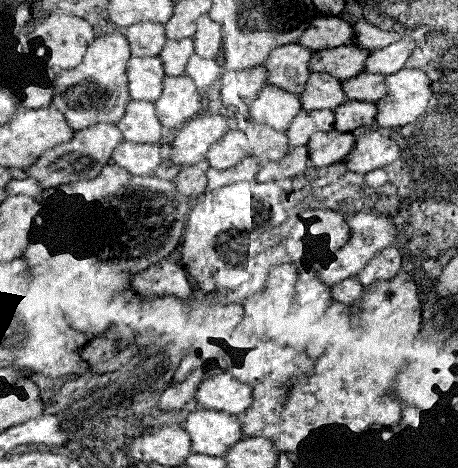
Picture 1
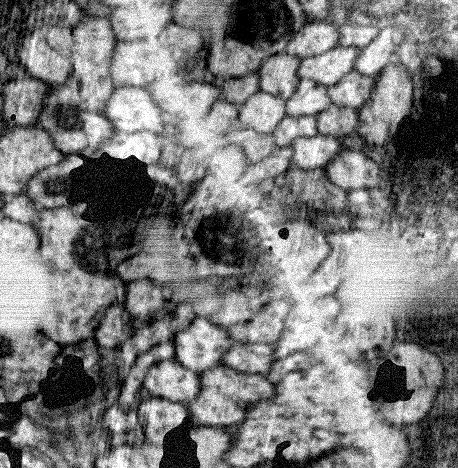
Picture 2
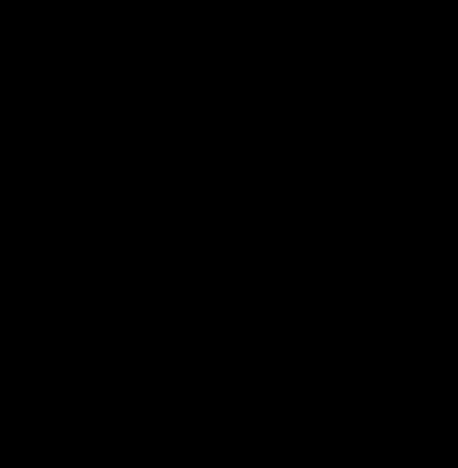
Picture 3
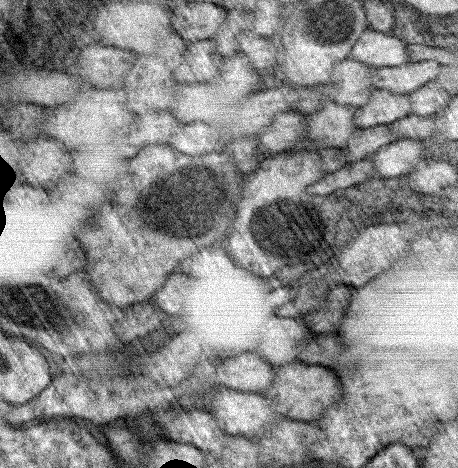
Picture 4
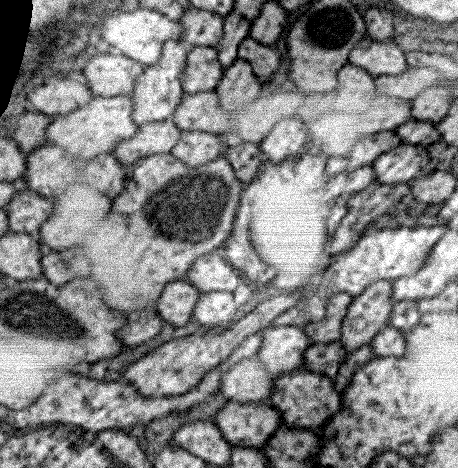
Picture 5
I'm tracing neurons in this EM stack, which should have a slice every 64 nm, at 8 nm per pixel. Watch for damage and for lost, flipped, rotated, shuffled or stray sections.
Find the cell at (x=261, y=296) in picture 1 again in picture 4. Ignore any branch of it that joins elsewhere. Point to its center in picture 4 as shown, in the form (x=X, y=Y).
(x=327, y=320)

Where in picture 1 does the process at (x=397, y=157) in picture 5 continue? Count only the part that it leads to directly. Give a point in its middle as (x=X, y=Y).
(x=327, y=148)

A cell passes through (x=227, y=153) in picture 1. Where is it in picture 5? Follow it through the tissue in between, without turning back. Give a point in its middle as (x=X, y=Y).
(x=288, y=136)

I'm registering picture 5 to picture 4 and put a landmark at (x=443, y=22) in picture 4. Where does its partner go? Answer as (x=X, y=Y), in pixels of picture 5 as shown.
(x=439, y=29)

